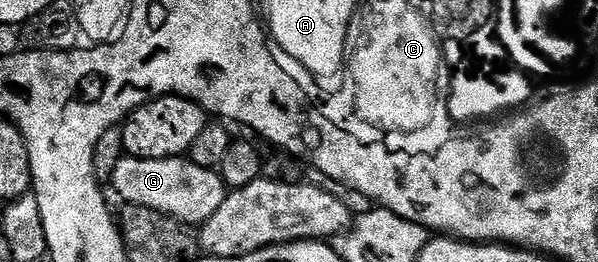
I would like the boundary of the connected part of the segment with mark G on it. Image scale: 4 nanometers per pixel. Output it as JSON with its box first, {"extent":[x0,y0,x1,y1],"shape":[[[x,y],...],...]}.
{"extent":[112,152,228,224],"shape":[[[128,152],[117,162],[112,181],[119,196],[126,202],[134,202],[135,207],[159,210],[182,224],[201,224],[210,219],[220,204],[224,204],[228,193],[228,185],[218,172],[187,155],[150,157]]]}

